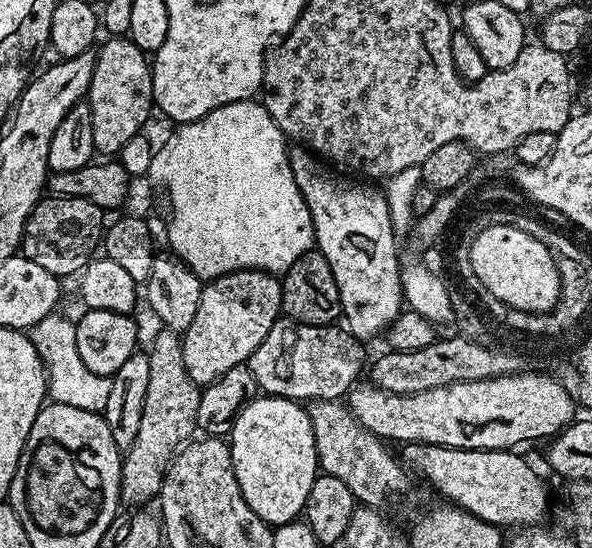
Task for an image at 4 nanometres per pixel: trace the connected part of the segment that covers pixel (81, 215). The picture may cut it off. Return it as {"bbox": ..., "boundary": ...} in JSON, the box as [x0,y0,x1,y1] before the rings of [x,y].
{"bbox":[20,195,107,277],"boundary":[[[53,195],[42,198],[29,214],[27,225],[23,229],[20,254],[35,261],[47,273],[58,277],[76,276],[84,271],[90,259],[98,254],[103,243],[103,232],[107,226],[106,212],[99,205],[83,197]]]}

